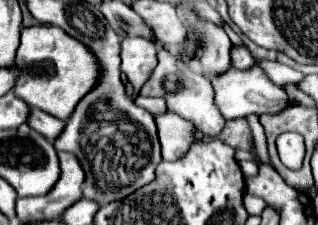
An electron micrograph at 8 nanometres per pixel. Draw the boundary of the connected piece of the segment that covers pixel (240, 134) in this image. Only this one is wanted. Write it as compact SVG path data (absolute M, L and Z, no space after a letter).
M245 118L227 120L223 130L213 138L217 138L235 150L237 161L249 160L259 164L251 154L253 137L250 126Z

